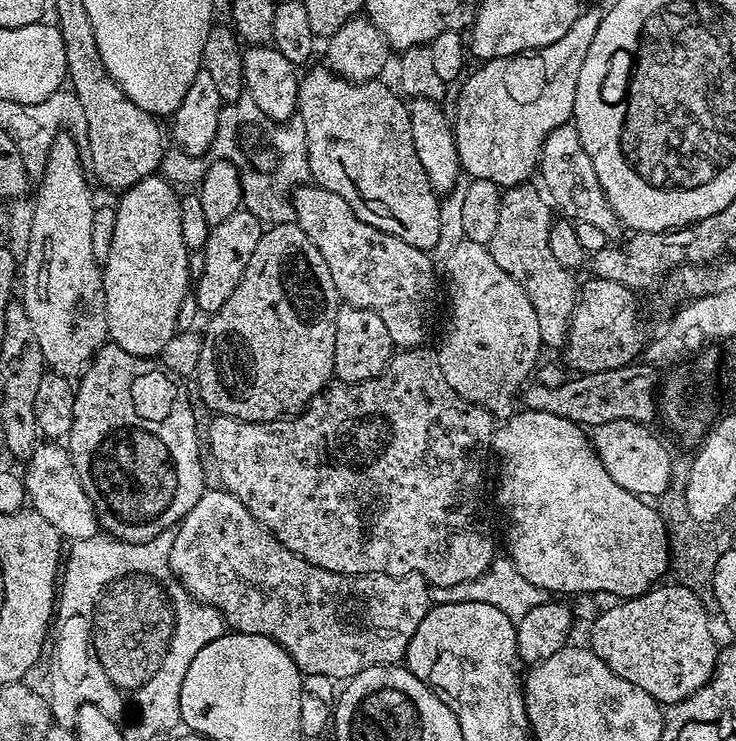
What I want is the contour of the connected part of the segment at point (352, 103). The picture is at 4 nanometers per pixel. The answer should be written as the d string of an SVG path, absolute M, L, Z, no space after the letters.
M327 66L311 68L300 76L298 97L298 119L306 130L311 179L320 187L346 198L362 222L378 226L378 230L386 230L386 234L394 234L410 246L432 250L444 228L440 221L441 197L433 190L422 162L418 162L414 130L410 128L409 105L401 99L395 87L387 88L383 79L343 80Z

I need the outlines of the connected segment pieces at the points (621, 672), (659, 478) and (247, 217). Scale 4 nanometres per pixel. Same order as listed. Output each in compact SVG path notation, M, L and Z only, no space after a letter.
M664 582L640 596L621 599L614 610L592 622L590 647L614 674L642 686L661 705L671 706L690 698L712 679L718 643L711 623L694 593L678 583Z
M615 420L597 424L591 429L592 449L598 454L606 474L622 486L641 498L659 498L663 492L673 487L672 456L668 448L651 432L648 424L639 424L629 420Z
M239 210L230 218L223 219L218 225L210 228L208 240L202 249L204 269L200 272L200 281L194 284L194 300L205 314L222 310L226 298L234 294L234 286L242 282L242 274L246 274L246 266L250 266L250 258L258 247L262 235L262 221L249 212Z

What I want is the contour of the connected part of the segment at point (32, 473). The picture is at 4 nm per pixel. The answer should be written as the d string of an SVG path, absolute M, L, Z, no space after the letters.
M56 442L37 443L32 456L26 461L26 467L28 469L22 472L22 479L31 507L42 514L42 518L46 518L46 522L50 522L50 526L54 526L65 541L88 540L97 535L96 511L86 490L82 490L82 482L74 470L67 447Z

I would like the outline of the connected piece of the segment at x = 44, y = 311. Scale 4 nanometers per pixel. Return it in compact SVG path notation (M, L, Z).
M59 134L53 140L50 146L49 158L46 162L45 174L38 181L40 189L36 192L36 201L32 204L32 225L28 228L28 257L22 260L22 288L24 284L24 297L22 303L26 314L29 315L30 323L34 326L35 337L38 338L38 345L44 355L44 363L55 375L67 376L69 378L79 378L83 376L85 370L88 369L92 359L96 357L96 353L104 347L108 340L108 319L106 318L106 298L104 297L104 273L102 271L101 261L94 258L94 249L90 243L90 226L94 223L94 214L97 205L92 204L92 188L88 185L89 177L86 175L86 164L80 161L82 158L81 145L68 134Z

